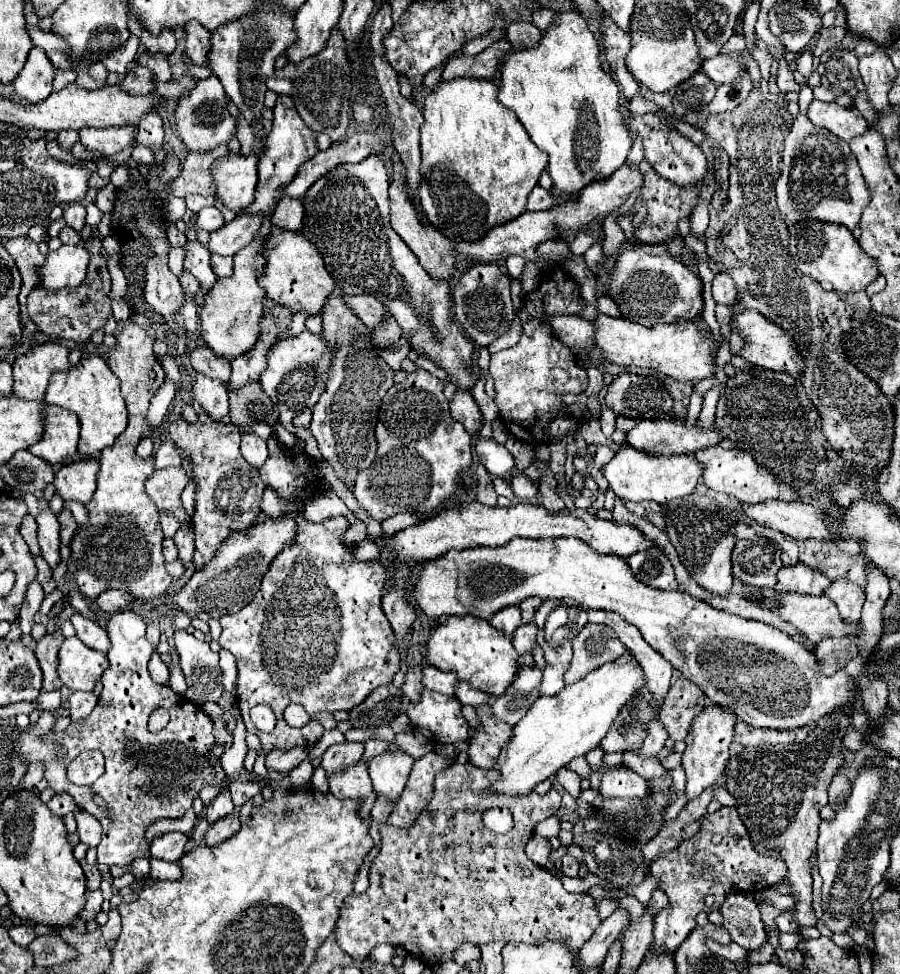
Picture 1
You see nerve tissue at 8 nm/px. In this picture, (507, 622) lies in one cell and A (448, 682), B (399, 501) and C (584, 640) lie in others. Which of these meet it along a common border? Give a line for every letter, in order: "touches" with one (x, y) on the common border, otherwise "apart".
A: apart
B: apart
C: apart

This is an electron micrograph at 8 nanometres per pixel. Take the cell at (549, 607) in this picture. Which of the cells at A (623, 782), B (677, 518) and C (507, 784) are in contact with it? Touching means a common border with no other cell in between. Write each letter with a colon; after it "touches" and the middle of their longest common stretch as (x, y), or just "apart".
A: apart
B: apart
C: touches (552, 694)

